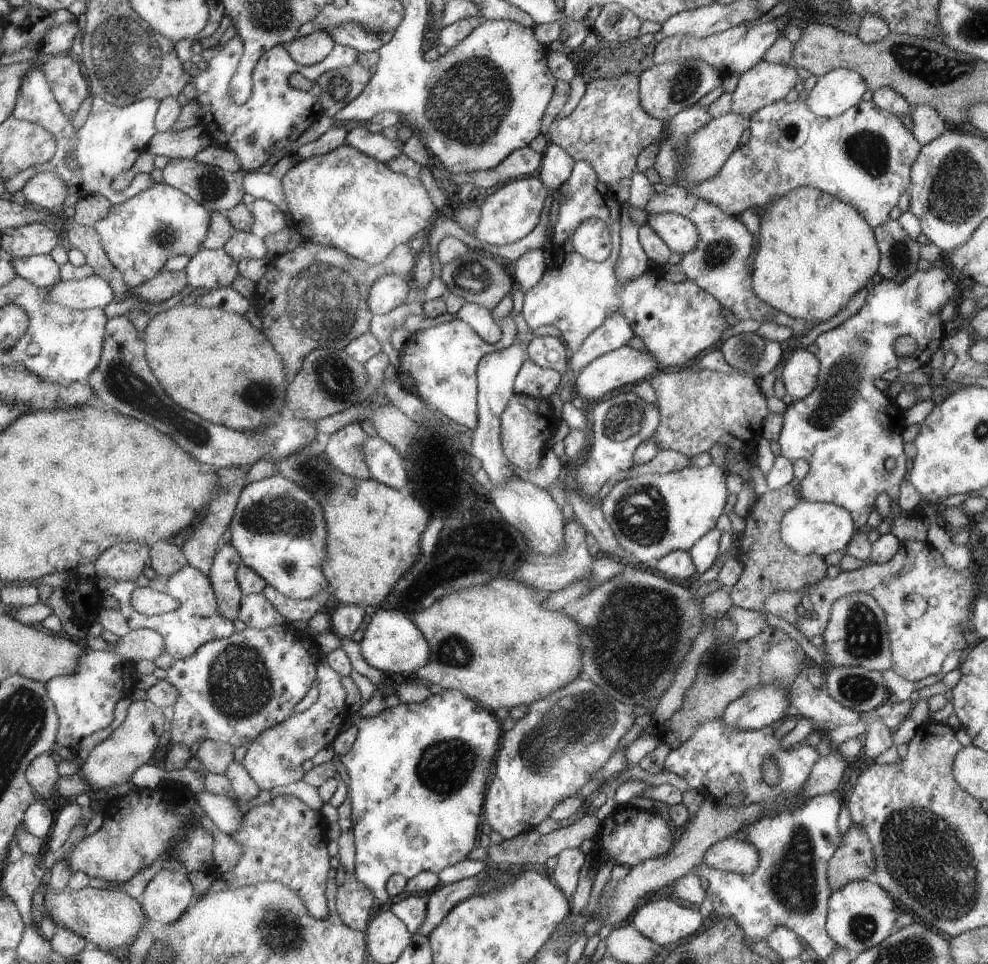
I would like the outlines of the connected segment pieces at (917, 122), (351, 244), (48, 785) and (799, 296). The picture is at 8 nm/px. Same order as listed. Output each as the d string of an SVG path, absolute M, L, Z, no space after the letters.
M911 105L909 116L912 118L911 133L921 147L938 138L949 127L949 122L930 105Z
M346 144L325 155L300 160L281 181L295 236L314 244L332 245L371 265L384 261L396 247L414 238L414 234L430 228L432 220L436 218L436 206L418 177L396 173L386 163Z
M46 754L32 760L31 766L26 770L27 779L31 783L31 788L39 798L50 798L57 786L56 762L52 760L52 755Z
M798 187L783 197L777 197L774 203L765 208L766 212L764 212L764 216L762 216L761 219L760 250L756 251L755 256L753 284L756 294L776 311L783 312L792 318L802 318L802 320L805 320L806 324L830 320L830 318L834 318L834 316L852 300L852 296L854 296L858 290L862 290L862 288L872 280L872 276L878 272L880 252L878 251L879 246L876 246L877 240L875 239L874 229L853 205L845 203L831 194L822 192L820 189Z

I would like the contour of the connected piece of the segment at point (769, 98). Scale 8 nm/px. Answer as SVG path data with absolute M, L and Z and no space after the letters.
M760 61L740 75L737 88L731 93L733 100L731 112L739 113L740 116L750 119L753 114L756 114L766 105L786 98L788 92L796 86L798 79L798 71L792 65Z

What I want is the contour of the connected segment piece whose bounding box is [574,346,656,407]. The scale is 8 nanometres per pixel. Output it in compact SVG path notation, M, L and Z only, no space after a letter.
M629 346L610 351L595 358L575 375L574 394L580 396L588 407L592 406L600 402L600 398L604 398L604 394L608 394L612 390L616 390L624 384L632 384L632 382L643 381L644 378L648 378L656 370L654 359L655 357L650 351L639 351Z

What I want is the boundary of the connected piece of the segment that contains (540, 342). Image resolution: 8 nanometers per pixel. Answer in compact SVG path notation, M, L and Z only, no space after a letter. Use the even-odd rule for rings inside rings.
M534 337L528 346L528 358L543 369L554 369L565 373L570 354L558 337Z

